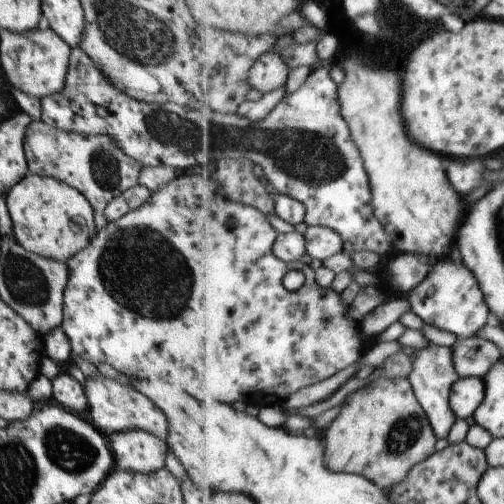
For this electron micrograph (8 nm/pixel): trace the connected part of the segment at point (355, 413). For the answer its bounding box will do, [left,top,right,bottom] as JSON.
[325,373,439,490]

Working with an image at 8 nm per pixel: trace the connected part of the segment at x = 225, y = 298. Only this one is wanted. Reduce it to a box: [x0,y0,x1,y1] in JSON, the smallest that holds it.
[61,170,362,407]

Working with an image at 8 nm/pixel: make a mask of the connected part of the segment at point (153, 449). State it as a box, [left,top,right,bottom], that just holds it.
[107,429,169,474]

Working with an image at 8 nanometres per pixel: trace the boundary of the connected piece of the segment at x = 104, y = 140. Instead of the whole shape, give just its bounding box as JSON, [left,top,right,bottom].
[24,120,142,212]

